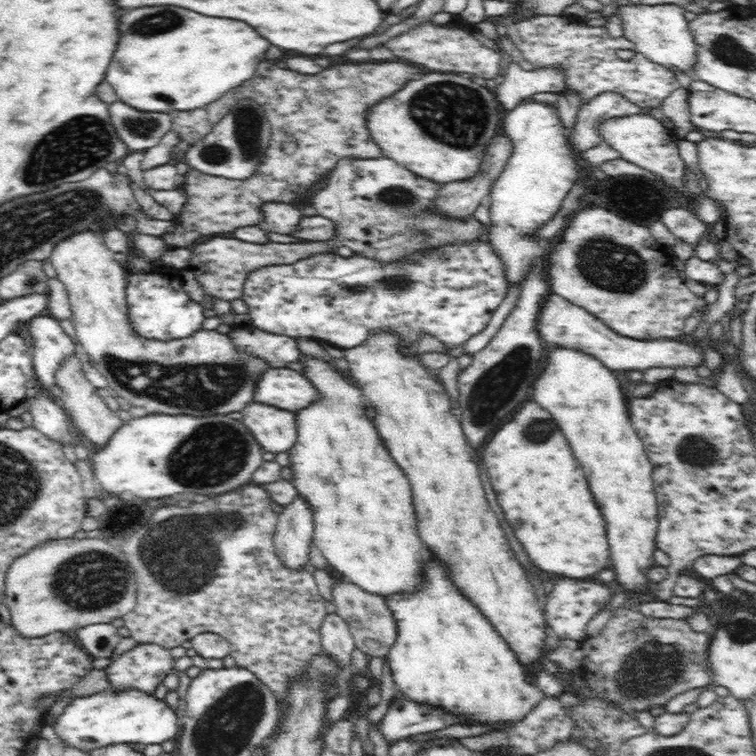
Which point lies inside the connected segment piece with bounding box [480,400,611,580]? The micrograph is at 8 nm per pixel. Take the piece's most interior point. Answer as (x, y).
(537, 481)

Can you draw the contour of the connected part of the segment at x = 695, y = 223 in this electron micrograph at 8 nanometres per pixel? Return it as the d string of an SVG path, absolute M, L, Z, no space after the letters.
M669 208L661 213L661 221L677 238L692 243L696 248L701 236L709 230L709 225L698 220L695 213L684 208Z

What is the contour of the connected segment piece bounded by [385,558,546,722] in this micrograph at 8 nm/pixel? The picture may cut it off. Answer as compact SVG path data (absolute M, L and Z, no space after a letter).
M432 558L424 564L424 582L418 591L393 595L385 598L392 618L396 623L396 640L388 651L388 664L392 668L394 682L402 690L402 694L418 703L430 703L444 708L458 708L454 712L466 714L468 718L476 718L474 722L494 722L494 720L520 720L534 708L541 698L546 697L536 686L528 686L524 668L517 661L516 655L509 648L508 642L500 636L480 609L470 602L464 602L456 590L452 590L452 582L440 574L440 566L432 562Z

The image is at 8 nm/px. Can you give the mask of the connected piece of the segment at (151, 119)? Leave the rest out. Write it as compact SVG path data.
M120 101L113 102L109 106L114 129L132 150L145 152L150 146L158 144L162 134L172 128L170 113L152 114L138 111L126 102Z

